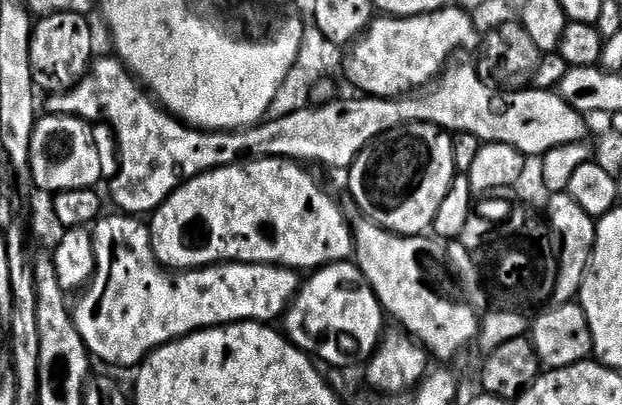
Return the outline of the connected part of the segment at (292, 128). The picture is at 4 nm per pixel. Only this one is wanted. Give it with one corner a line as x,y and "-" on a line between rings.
116,56
100,58
98,57
90,65
88,74
78,86
72,86
63,94
46,97
43,106
48,113
65,114
69,118
82,118
85,122
104,124
113,131
113,137
117,140
119,169
108,186
113,193
113,202
117,205
114,207
130,216
152,215
153,211
158,210
183,183
209,170
232,166
242,160
288,158
301,164
318,162
321,166
334,166
335,169
344,171
352,166
359,152
363,152
363,148
370,146
376,138
381,138
400,126
410,126
416,122
430,122
441,130
470,134
483,144
487,142
507,144
526,156
544,155
563,145
584,143
587,138
585,137
586,115
578,112
571,104
567,104
567,100
563,100
560,93
532,88
526,88
526,90
498,88
479,76
474,59
469,56
461,56
450,61
432,85
420,92
410,93
408,96
400,98
356,96
357,98
345,98
342,102
334,100
309,104
291,112
290,115
282,118
270,117
255,126
247,127
246,130
207,131
195,130
192,126
185,125
184,122
174,118
168,110
158,105
146,93
141,83
129,73
129,69
121,63
120,58

